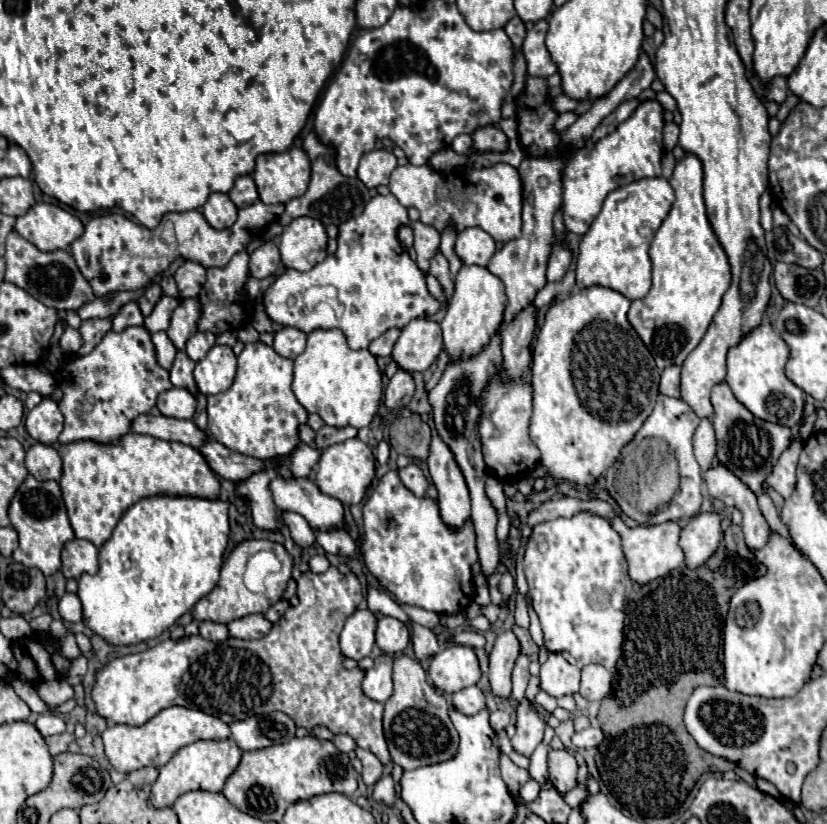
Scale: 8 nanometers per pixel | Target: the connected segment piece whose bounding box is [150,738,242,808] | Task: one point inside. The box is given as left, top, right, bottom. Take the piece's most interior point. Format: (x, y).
(205, 765)

